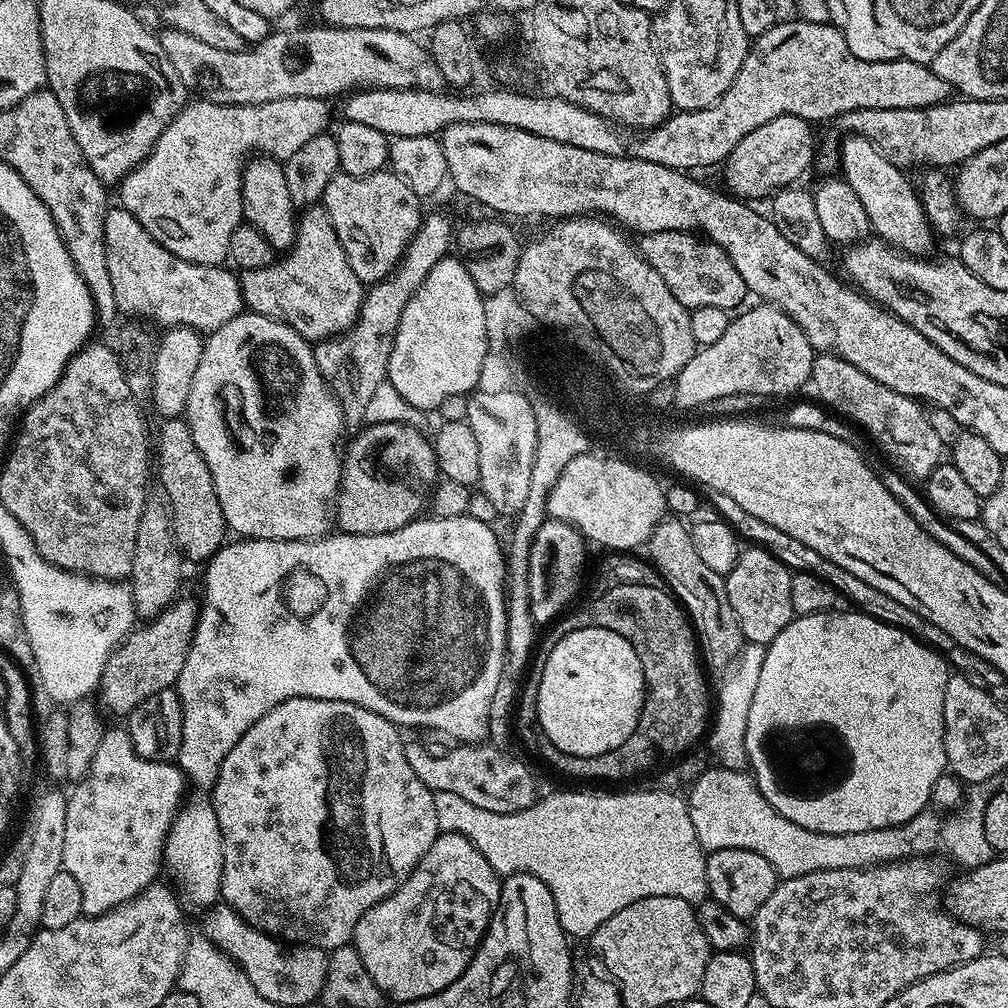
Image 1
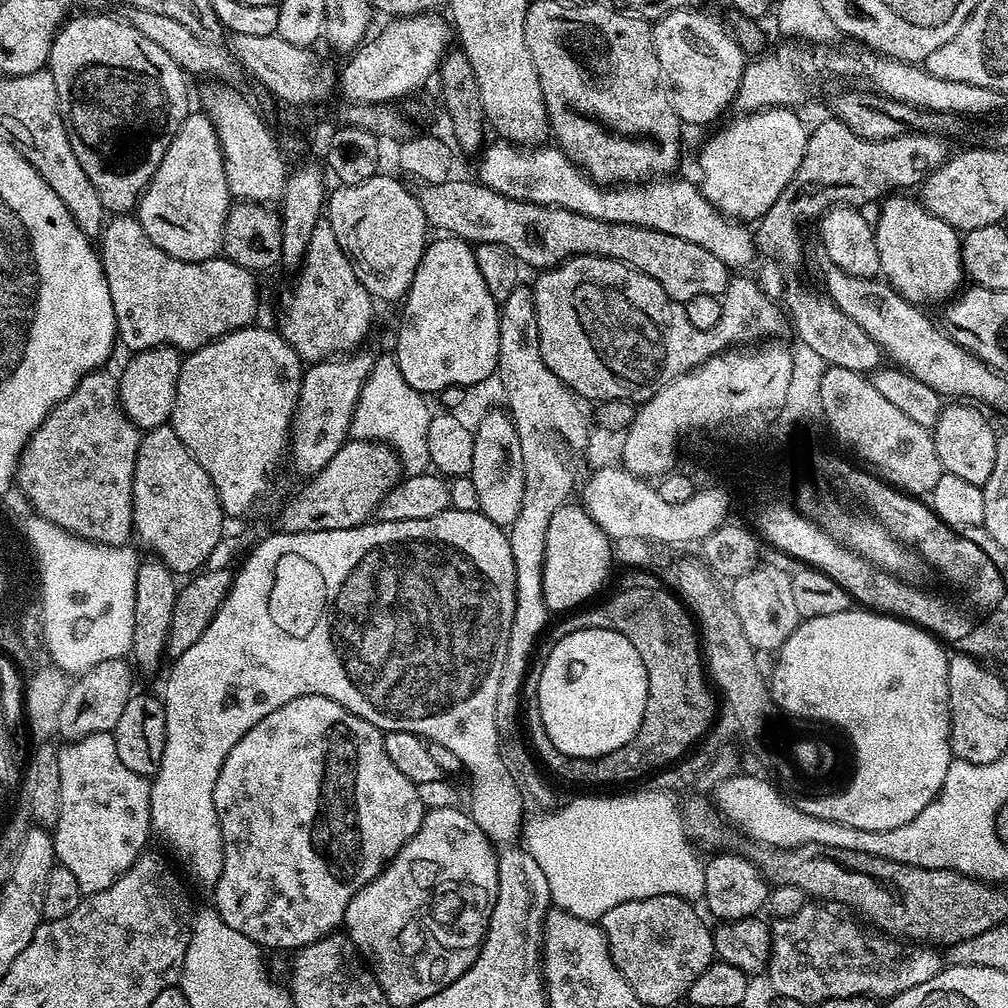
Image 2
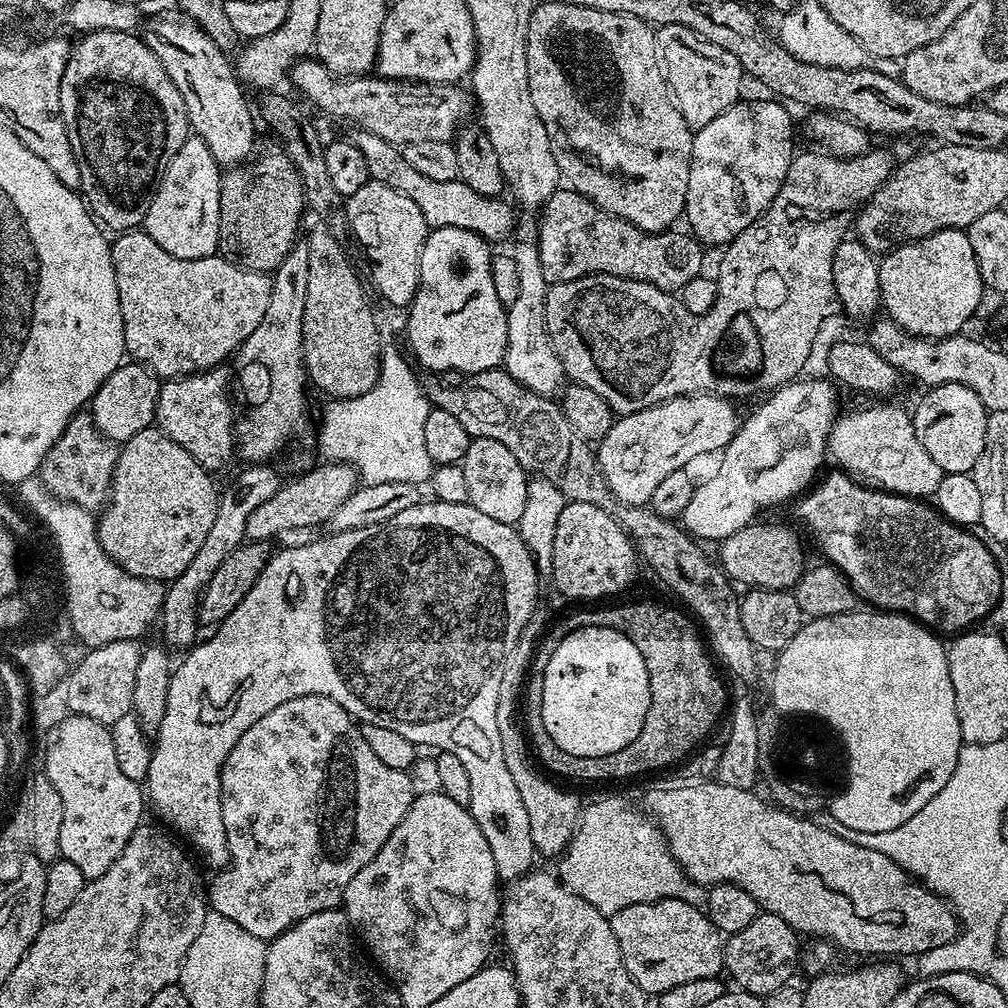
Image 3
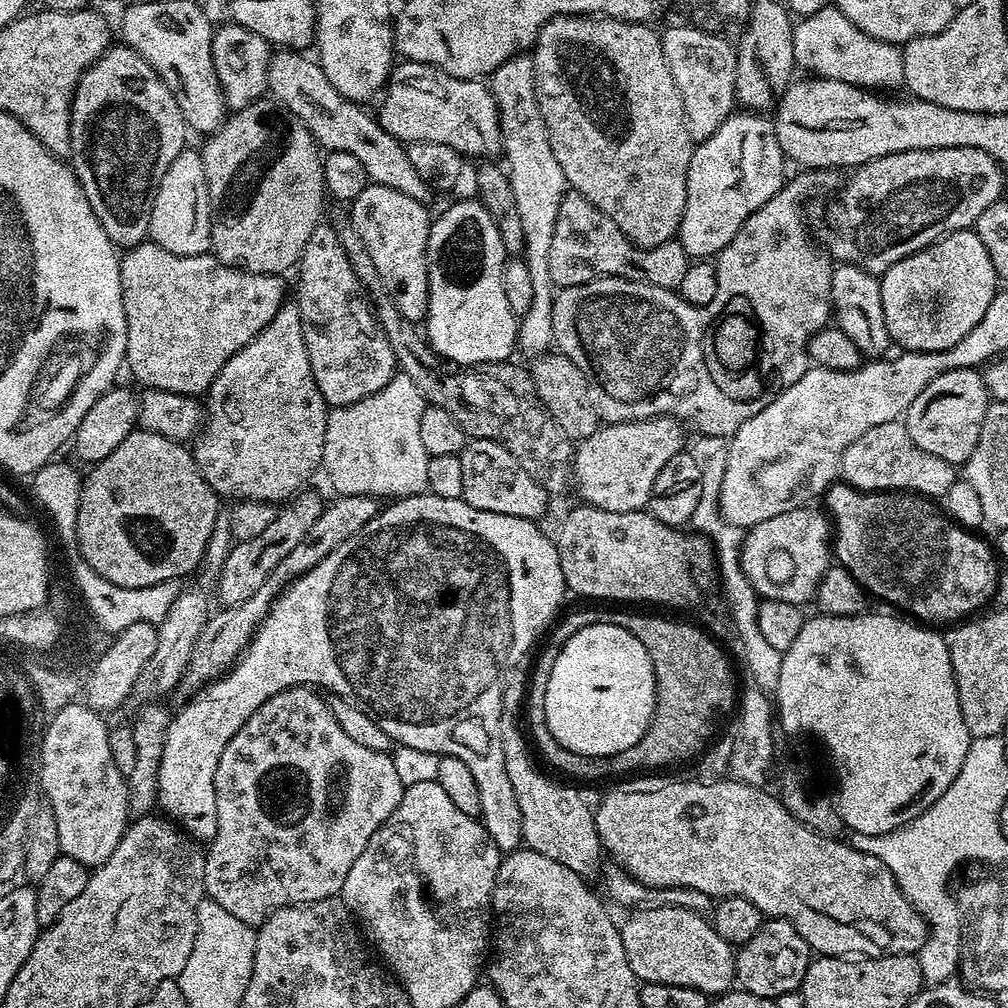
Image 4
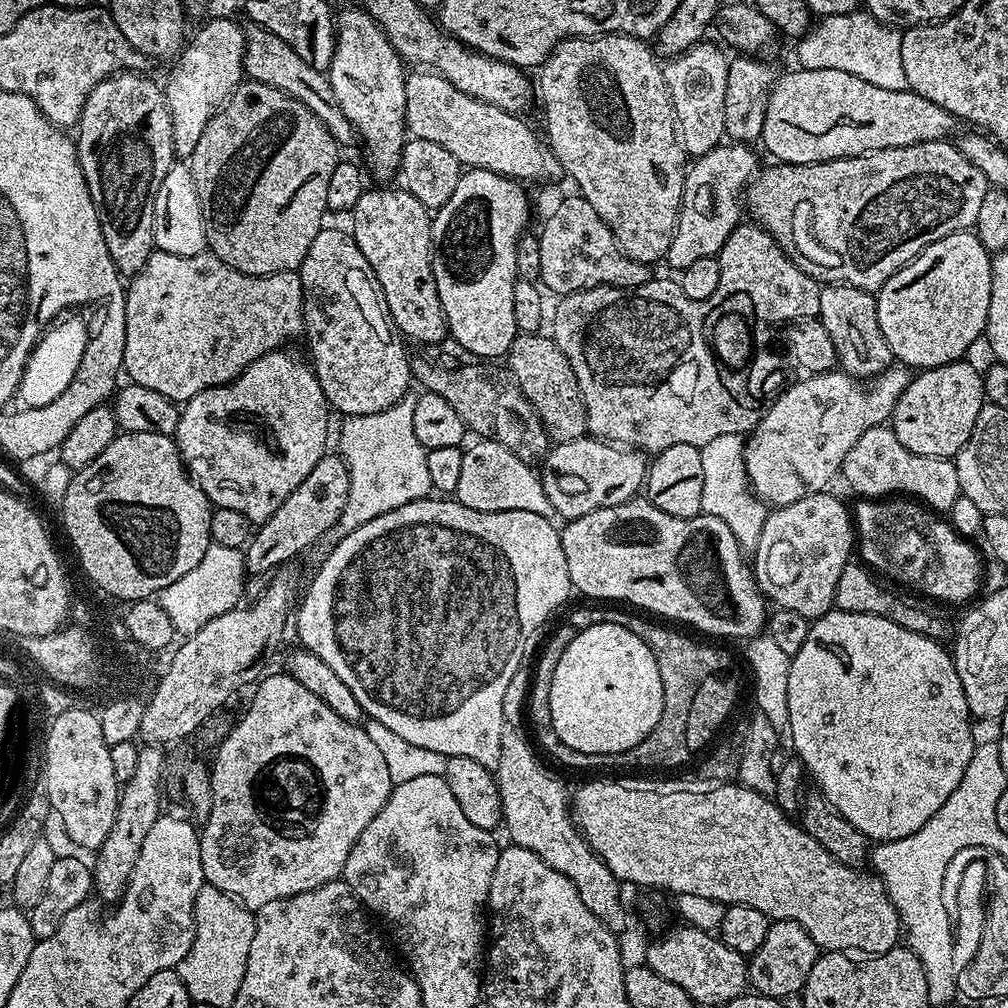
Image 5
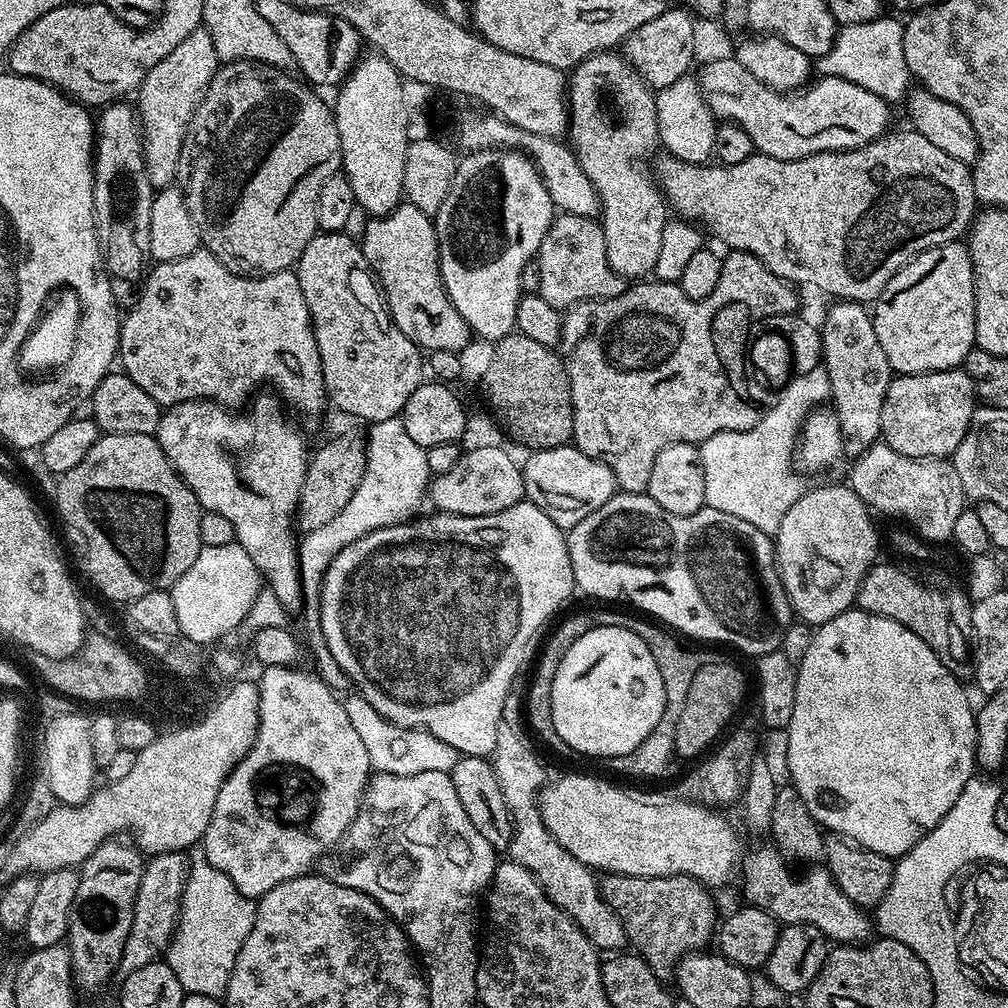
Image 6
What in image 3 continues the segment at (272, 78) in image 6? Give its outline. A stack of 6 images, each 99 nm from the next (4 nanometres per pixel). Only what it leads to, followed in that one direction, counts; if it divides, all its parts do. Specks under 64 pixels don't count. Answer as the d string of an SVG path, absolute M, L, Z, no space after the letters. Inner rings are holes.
M287 158L279 159L253 159L243 166L229 167L220 177L218 252L224 259L251 272L268 274L280 265L296 245L301 235L300 219L304 212L306 216L304 187L298 170Z

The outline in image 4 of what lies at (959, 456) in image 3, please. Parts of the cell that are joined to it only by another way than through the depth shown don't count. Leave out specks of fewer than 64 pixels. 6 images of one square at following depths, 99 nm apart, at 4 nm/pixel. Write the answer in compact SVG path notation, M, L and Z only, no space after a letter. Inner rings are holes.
M976 368L950 370L946 374L938 374L914 402L910 402L907 412L902 417L905 430L910 434L914 446L926 450L926 454L934 454L934 458L942 458L947 464L962 466L974 454L974 446L978 446L978 434L982 434L982 422L986 418L986 410L990 403L988 387L984 385L983 375Z

